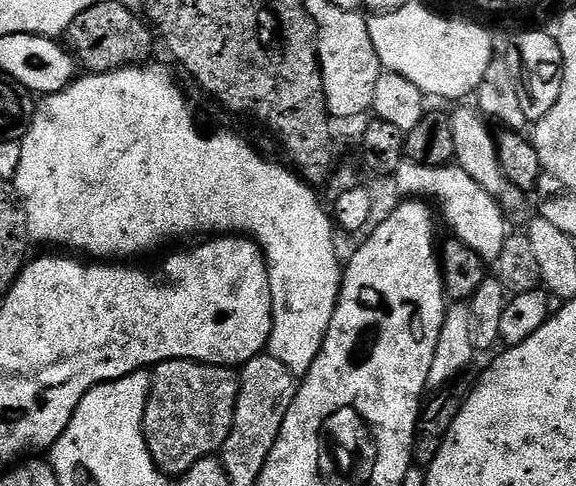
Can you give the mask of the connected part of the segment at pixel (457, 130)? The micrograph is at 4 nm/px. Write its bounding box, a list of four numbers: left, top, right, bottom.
[450,104,528,215]

